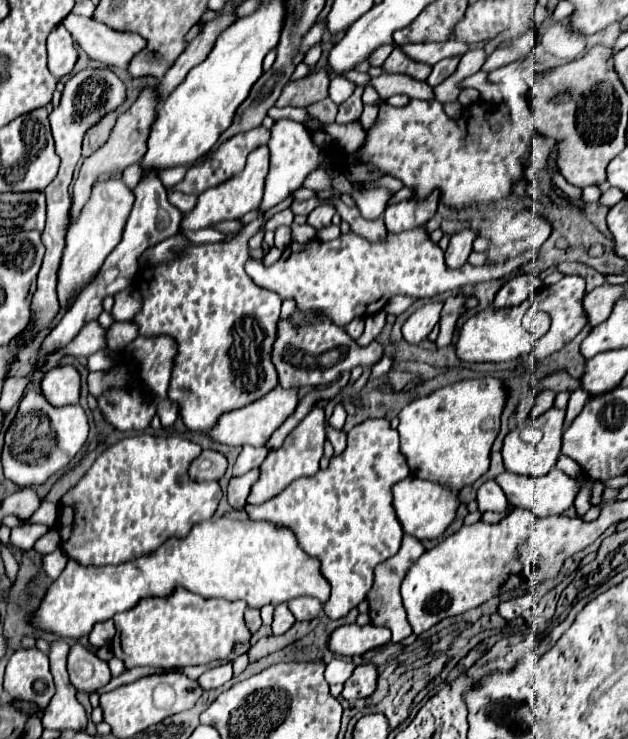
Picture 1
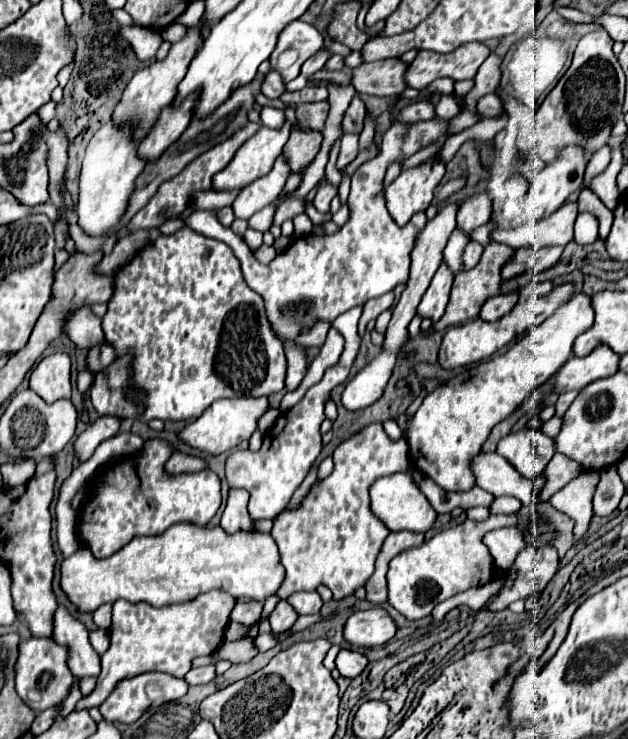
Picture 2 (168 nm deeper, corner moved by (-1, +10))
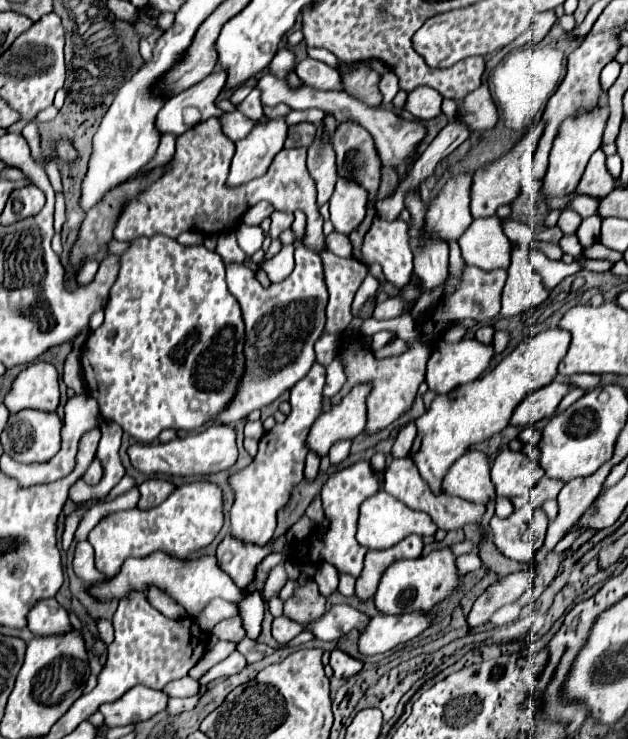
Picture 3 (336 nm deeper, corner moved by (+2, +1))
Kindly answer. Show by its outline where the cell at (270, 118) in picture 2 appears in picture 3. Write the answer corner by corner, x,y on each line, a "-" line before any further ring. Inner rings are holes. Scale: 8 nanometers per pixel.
227,112
221,116
221,126
225,130
225,134
231,140
241,140
243,136
247,136
257,124
265,124
269,118
263,116
261,120
251,120
247,116
243,116
241,112

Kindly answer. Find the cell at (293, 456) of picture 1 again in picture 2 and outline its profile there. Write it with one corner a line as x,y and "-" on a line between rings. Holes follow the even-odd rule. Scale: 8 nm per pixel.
354,307
350,309
348,313
342,313
340,317
336,317
332,321
332,327
336,327
344,337
346,337
346,345
344,345
344,353
342,357
338,359
336,365
328,367
322,381
312,385
306,395
286,413
282,413
276,423
270,427
268,435
270,437
264,437
264,443
262,443
262,449
260,451
234,451
228,459
226,459
226,479
230,483
232,489
246,489
250,493
250,501
248,501
248,513
254,521
260,521
260,519
274,519
278,513
282,513
292,497
292,493
298,489
298,485
304,481
304,477
308,475
312,463
316,461
316,457
320,455
320,449
322,449
322,439
320,439
320,423
324,421
324,405
326,401
330,399
330,391
338,385
338,383
344,383
346,377
348,377
348,371
352,367
352,361
358,353
358,347
360,347
360,335
356,333
356,325
358,325
358,319
362,314
362,307

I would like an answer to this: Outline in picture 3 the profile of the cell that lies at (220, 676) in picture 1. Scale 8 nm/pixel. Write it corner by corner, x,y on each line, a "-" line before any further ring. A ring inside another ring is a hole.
187,676
187,678
179,678
179,680
169,682
169,686
165,686
165,692
167,692
169,696
179,696
179,698
195,696
195,694
199,692
199,682
193,680
191,676

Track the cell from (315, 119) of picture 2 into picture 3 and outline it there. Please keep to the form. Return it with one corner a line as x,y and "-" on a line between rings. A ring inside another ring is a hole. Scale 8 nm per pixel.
311,122
293,124
293,126
289,126
285,148
297,148
297,146
309,148
313,144
313,140
315,140
315,134
317,134
317,126
311,124

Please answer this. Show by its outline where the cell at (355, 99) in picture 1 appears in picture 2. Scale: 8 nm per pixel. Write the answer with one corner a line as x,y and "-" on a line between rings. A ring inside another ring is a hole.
356,95
344,115
342,121
342,129
344,133
360,133
364,127
364,117
366,117
366,109
364,109
364,101
360,99
360,95

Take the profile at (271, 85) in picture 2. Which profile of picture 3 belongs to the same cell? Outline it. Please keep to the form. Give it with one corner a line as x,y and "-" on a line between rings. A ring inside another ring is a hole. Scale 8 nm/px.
253,88
251,94
237,106
247,118
261,118
263,116
263,102
261,102
261,90

